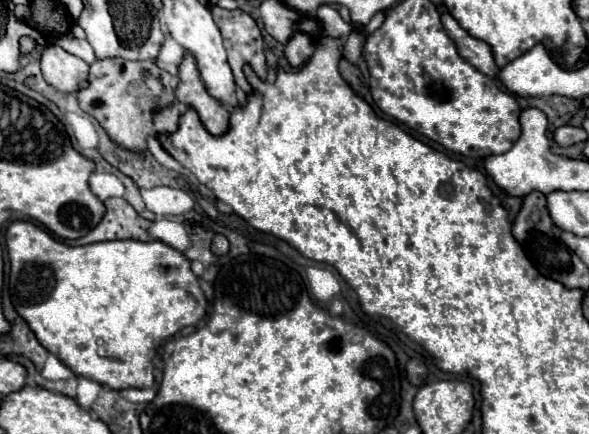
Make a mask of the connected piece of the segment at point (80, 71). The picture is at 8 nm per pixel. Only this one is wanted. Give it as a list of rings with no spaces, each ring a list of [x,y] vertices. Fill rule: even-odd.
[[[46,45],[42,47],[40,67],[44,79],[58,91],[74,93],[86,85],[88,65],[64,51],[60,45]]]

